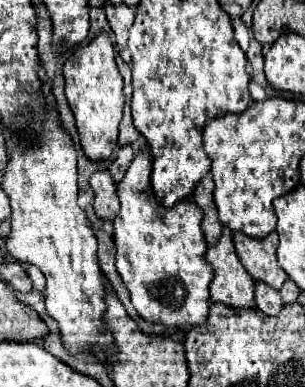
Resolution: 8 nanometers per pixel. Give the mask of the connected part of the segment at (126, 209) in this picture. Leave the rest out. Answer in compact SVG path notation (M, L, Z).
M138 151L124 179L116 185L122 205L114 219L116 269L144 321L168 327L202 325L208 317L208 285L212 281L212 267L204 261L208 245L200 231L202 209L188 199L178 201L174 207L162 207L154 199L150 173L150 153Z

